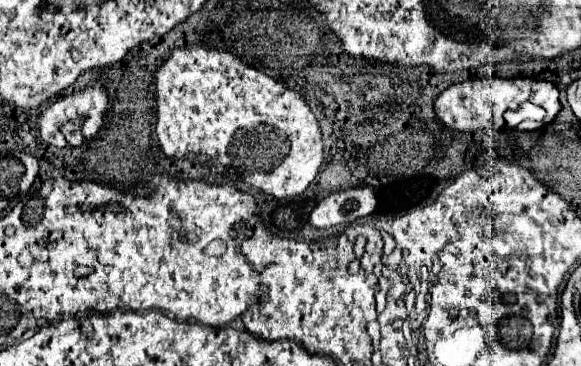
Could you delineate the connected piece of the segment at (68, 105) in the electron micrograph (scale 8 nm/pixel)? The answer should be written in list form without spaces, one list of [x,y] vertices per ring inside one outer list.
[[[99,83],[69,97],[59,97],[39,117],[41,137],[49,145],[65,147],[67,141],[61,133],[61,125],[65,125],[67,121],[81,121],[83,137],[91,139],[103,125],[105,111],[107,111],[107,93]]]

